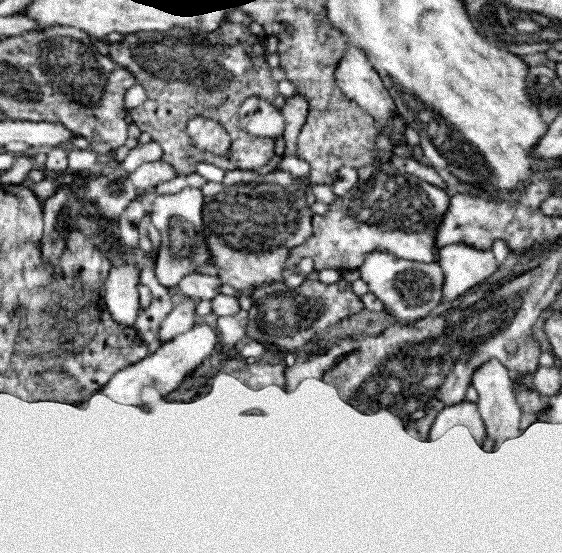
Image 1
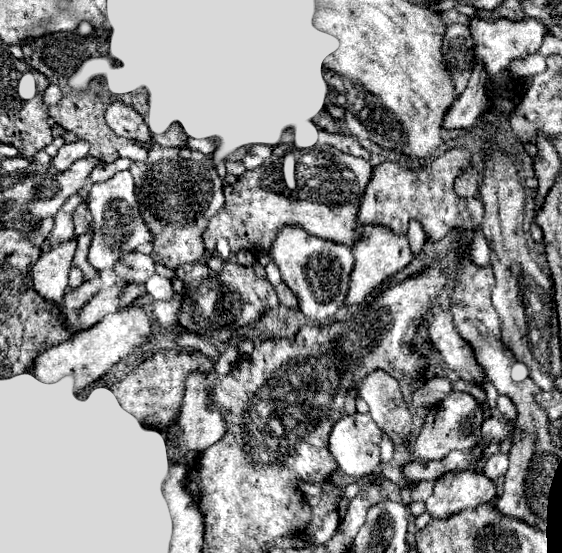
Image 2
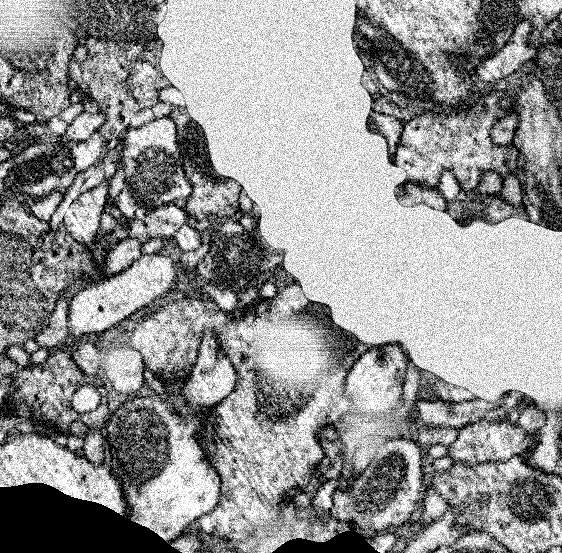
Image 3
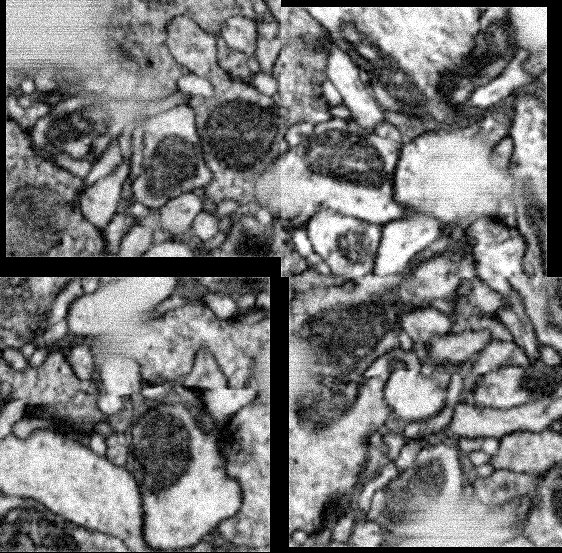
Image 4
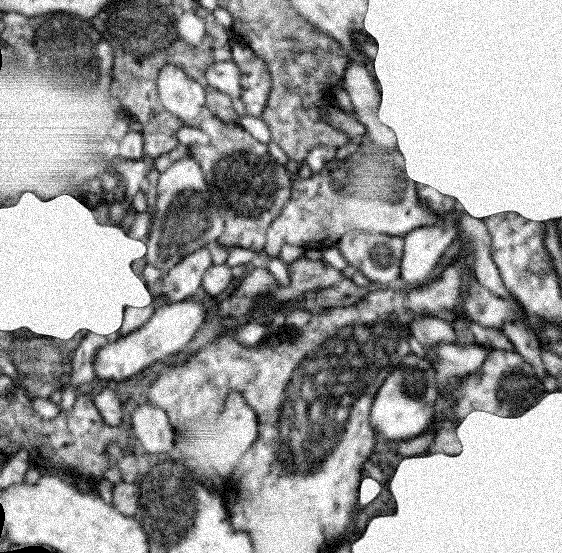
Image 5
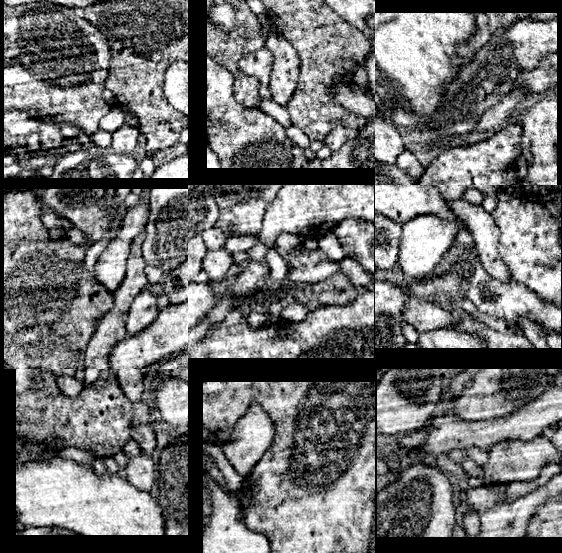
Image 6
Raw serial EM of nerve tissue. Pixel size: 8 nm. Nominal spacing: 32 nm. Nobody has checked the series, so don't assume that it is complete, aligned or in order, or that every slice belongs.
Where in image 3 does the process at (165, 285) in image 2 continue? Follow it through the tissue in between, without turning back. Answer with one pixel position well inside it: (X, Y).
(189, 239)

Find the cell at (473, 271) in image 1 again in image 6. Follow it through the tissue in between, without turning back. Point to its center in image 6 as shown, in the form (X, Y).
(425, 240)

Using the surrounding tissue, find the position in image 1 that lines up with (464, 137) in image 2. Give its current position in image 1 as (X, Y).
(552, 164)

